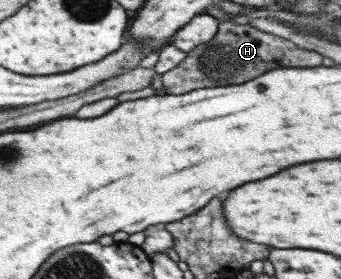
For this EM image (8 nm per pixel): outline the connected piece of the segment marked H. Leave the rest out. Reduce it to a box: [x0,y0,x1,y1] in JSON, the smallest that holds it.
[161,19,324,95]

